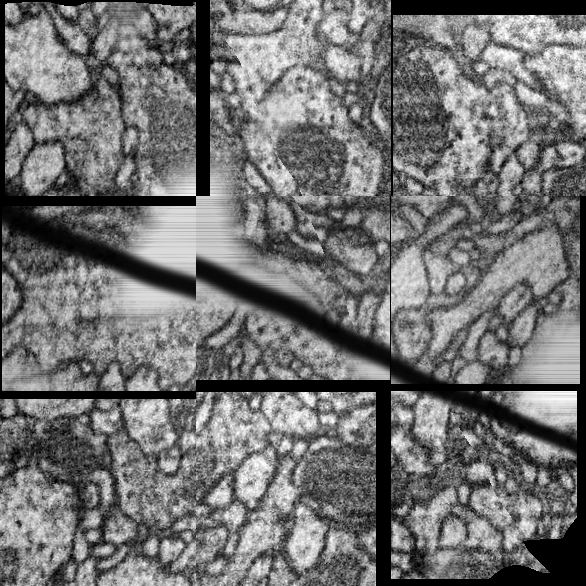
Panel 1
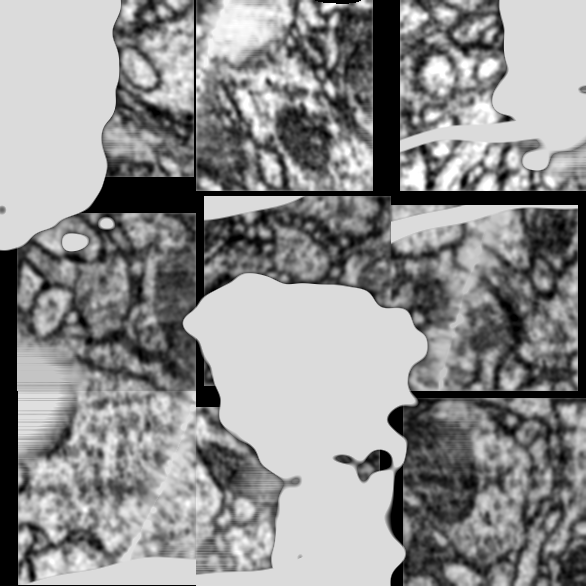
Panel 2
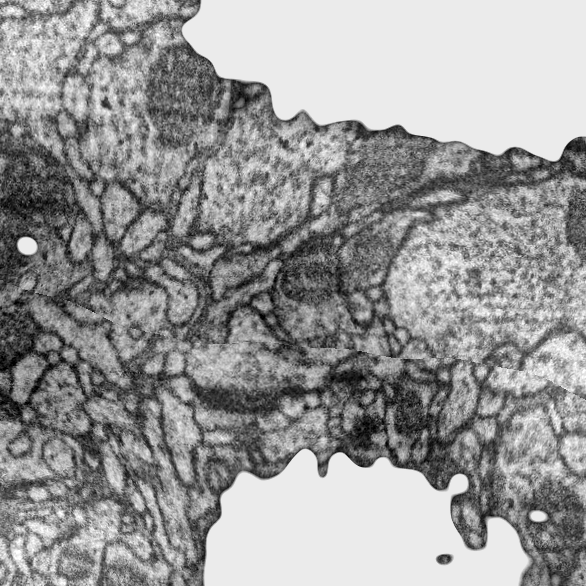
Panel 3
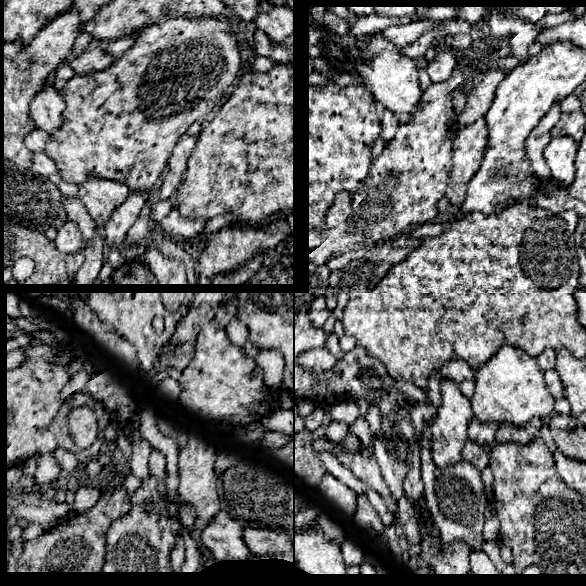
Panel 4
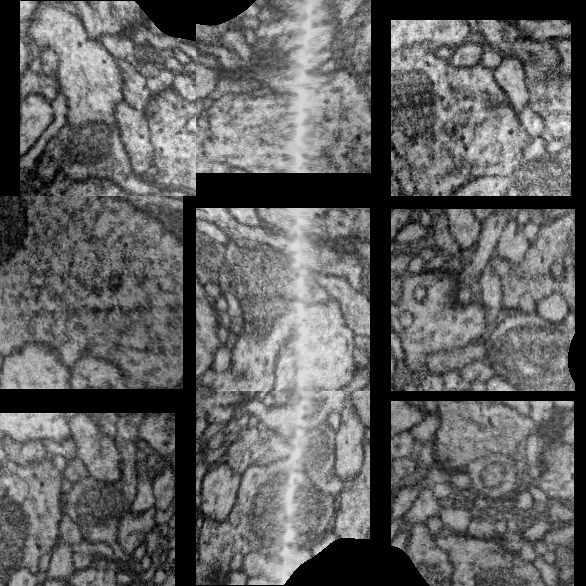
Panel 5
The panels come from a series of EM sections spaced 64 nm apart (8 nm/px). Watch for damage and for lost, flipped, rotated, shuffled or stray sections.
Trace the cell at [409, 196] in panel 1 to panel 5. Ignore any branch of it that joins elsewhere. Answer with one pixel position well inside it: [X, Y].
[462, 223]

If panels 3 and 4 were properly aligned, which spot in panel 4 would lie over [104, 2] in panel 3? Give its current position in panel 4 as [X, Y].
[76, 25]

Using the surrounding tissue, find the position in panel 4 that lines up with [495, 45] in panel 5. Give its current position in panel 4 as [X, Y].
[61, 57]

